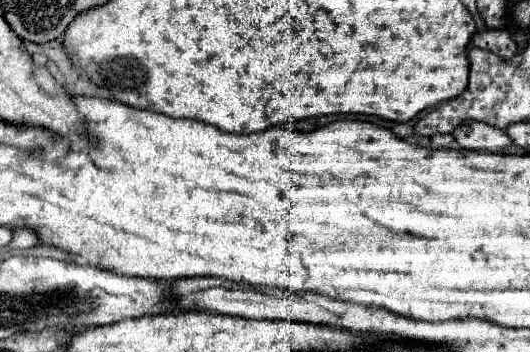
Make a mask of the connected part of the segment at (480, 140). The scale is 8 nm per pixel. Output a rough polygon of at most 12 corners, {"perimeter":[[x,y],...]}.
{"perimeter":[[469,121],[453,133],[467,151],[505,153],[509,135],[487,123]]}

